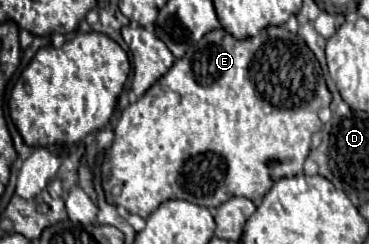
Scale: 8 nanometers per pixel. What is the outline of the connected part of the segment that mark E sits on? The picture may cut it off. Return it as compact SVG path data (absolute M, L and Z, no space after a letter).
M270 26L264 32L260 32L258 36L246 38L246 40L236 40L222 28L212 30L200 42L190 46L190 50L186 50L186 56L176 60L174 66L154 86L150 86L150 90L136 104L130 104L122 112L122 116L114 128L114 142L106 150L106 156L102 162L102 178L104 178L102 188L106 194L106 202L112 206L122 206L126 212L138 214L142 218L148 218L148 214L152 214L162 202L172 200L172 198L180 198L180 200L186 200L186 202L192 202L198 206L206 206L206 208L216 208L216 206L224 204L226 200L230 200L232 196L244 196L244 198L250 198L254 204L258 204L264 198L266 190L270 190L270 186L278 178L296 176L302 172L302 164L310 152L312 134L322 128L318 110L326 108L330 102L332 102L332 94L326 88L322 68L320 68L318 60L314 58L312 50L306 46L306 42L302 42L300 36L288 32L284 26Z

